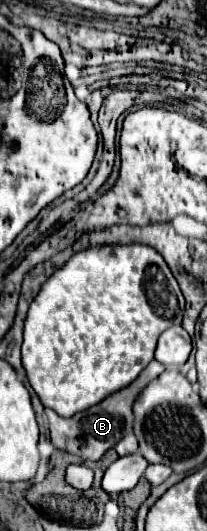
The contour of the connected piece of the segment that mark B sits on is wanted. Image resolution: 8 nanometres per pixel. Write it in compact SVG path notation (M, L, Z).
M150 361L146 365L146 369L136 377L134 383L130 383L128 387L108 395L104 401L92 405L90 409L86 411L80 411L72 417L60 417L56 415L52 409L44 409L46 411L46 417L48 417L48 425L50 425L50 439L54 443L54 447L58 449L64 449L68 453L74 453L78 455L80 459L84 461L98 461L104 451L108 451L110 447L114 447L124 435L132 433L132 403L138 395L140 389L144 389L156 375L160 375L166 367L158 361Z

